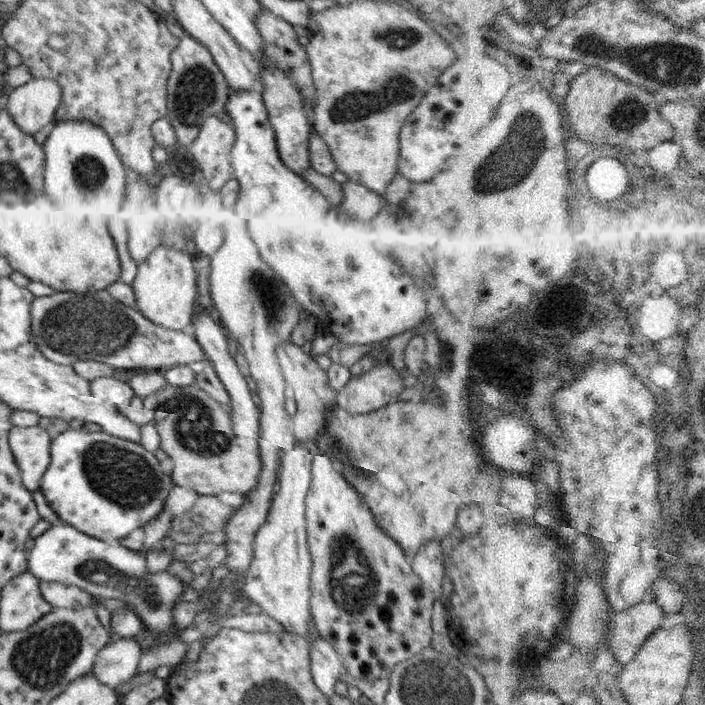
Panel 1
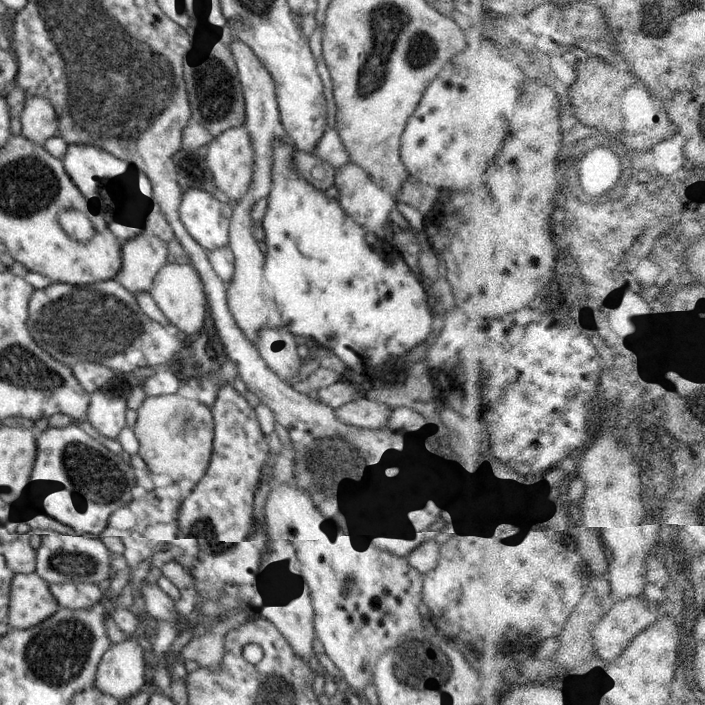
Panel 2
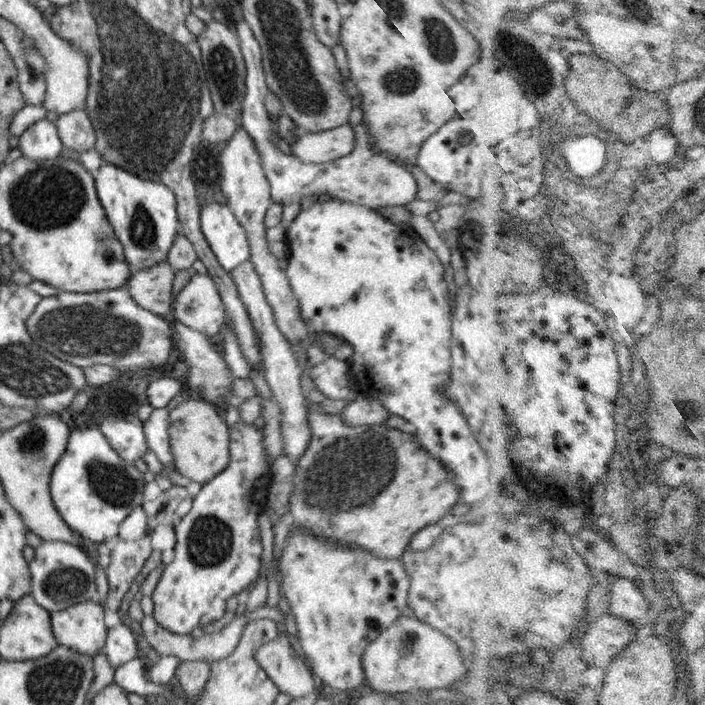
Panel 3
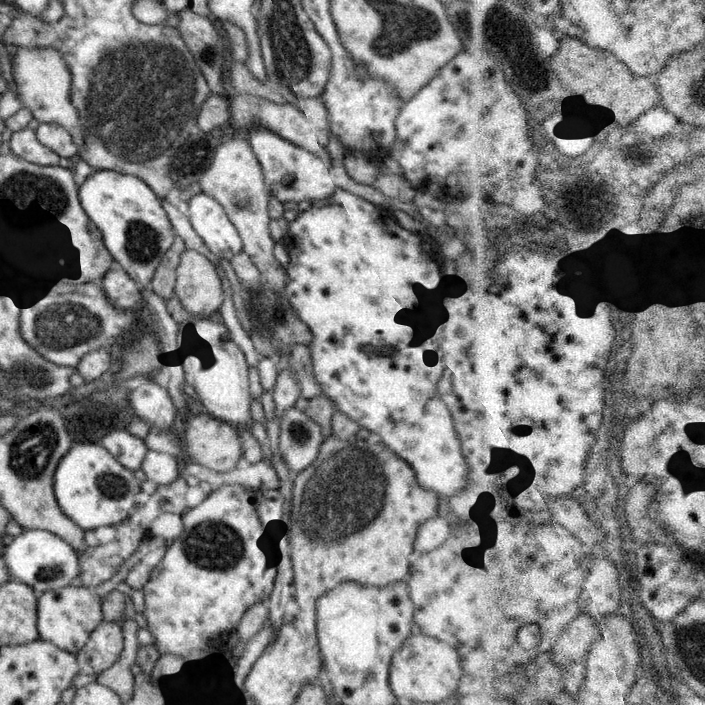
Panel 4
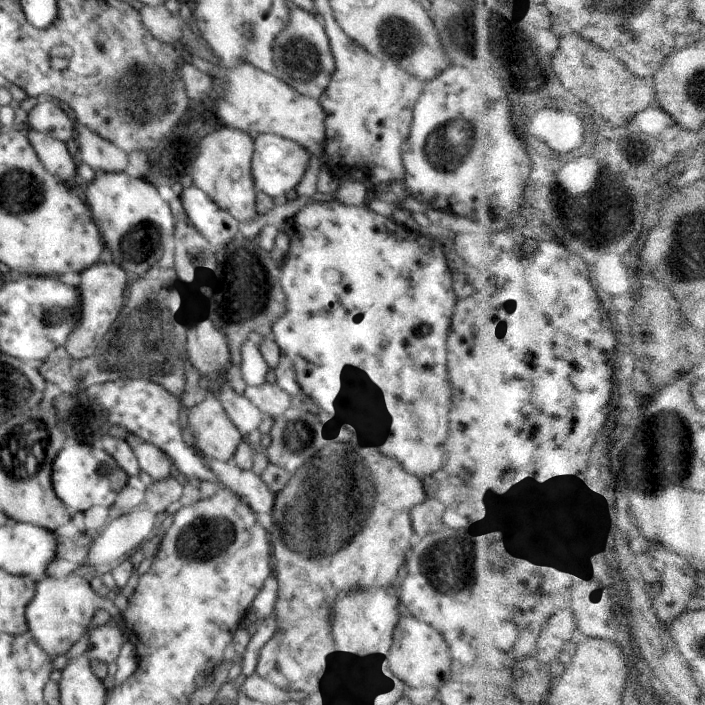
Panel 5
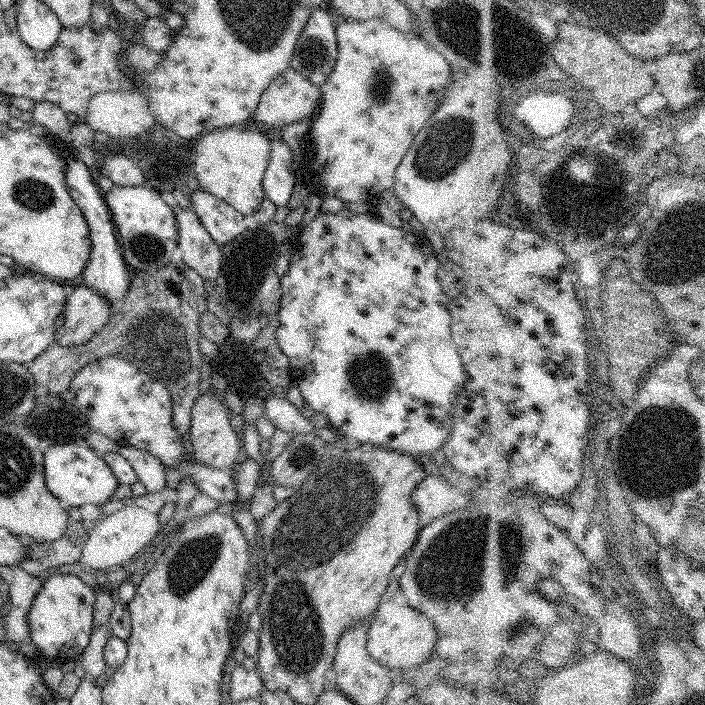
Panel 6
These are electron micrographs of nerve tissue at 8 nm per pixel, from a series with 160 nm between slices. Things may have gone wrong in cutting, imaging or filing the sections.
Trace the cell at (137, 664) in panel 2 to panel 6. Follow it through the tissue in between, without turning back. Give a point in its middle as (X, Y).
(87, 704)

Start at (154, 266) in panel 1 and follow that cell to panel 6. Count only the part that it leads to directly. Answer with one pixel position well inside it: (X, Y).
(200, 251)

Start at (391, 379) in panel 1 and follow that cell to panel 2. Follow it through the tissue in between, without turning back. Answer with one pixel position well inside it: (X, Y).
(363, 414)

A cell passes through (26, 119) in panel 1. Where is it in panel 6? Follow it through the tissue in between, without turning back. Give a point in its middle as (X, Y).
(53, 118)

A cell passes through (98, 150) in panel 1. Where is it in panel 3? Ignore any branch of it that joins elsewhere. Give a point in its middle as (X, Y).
(145, 217)

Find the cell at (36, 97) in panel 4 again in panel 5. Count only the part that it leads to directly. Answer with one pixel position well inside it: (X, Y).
(103, 157)

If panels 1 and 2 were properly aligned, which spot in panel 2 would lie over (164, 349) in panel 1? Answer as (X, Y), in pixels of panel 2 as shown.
(163, 356)

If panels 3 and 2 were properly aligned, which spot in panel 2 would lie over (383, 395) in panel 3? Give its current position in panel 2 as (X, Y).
(355, 400)

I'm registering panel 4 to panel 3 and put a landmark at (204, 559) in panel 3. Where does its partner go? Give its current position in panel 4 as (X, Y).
(211, 563)

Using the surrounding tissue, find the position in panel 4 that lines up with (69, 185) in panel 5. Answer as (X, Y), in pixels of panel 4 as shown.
(74, 194)

